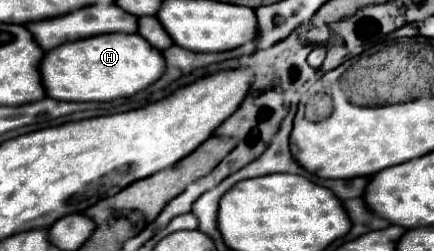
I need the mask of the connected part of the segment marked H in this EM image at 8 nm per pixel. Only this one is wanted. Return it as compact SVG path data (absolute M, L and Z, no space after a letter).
M107 33L103 37L89 37L87 41L75 41L75 45L63 45L51 53L45 53L39 69L47 97L55 97L57 101L111 101L131 97L147 89L151 83L159 81L165 73L165 61L163 53L155 49L151 43L143 41L143 37L137 33Z

